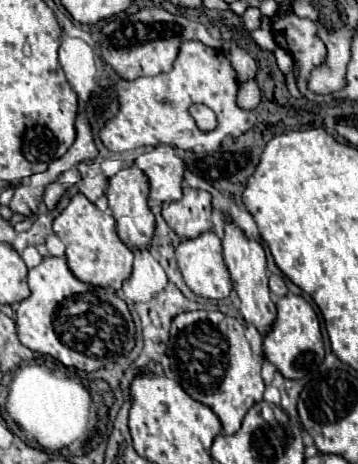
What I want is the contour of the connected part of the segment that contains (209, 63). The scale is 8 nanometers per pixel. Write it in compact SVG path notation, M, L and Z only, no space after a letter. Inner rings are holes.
M184 42L174 60L174 68L168 74L154 78L138 78L134 82L118 80L120 110L102 130L100 138L112 152L126 152L142 146L168 144L192 152L214 152L226 138L238 138L256 124L252 112L236 106L238 80L234 68L222 50L214 50L202 42ZM190 104L204 104L216 112L216 130L202 132L194 118L188 114Z

